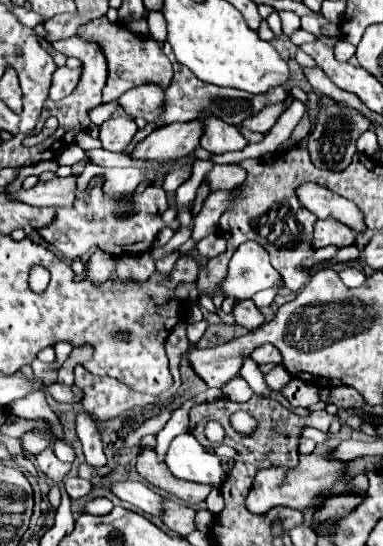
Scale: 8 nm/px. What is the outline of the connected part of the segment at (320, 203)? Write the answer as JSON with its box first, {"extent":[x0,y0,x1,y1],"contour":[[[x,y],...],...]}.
{"extent":[297,184,367,234],"contour":[[[301,184],[297,188],[297,196],[299,196],[301,204],[321,220],[325,220],[325,218],[339,220],[341,224],[345,224],[347,228],[351,228],[357,234],[363,234],[367,230],[365,216],[357,208],[355,202],[351,202],[343,196],[337,196],[335,192],[323,188],[319,184]]]}

